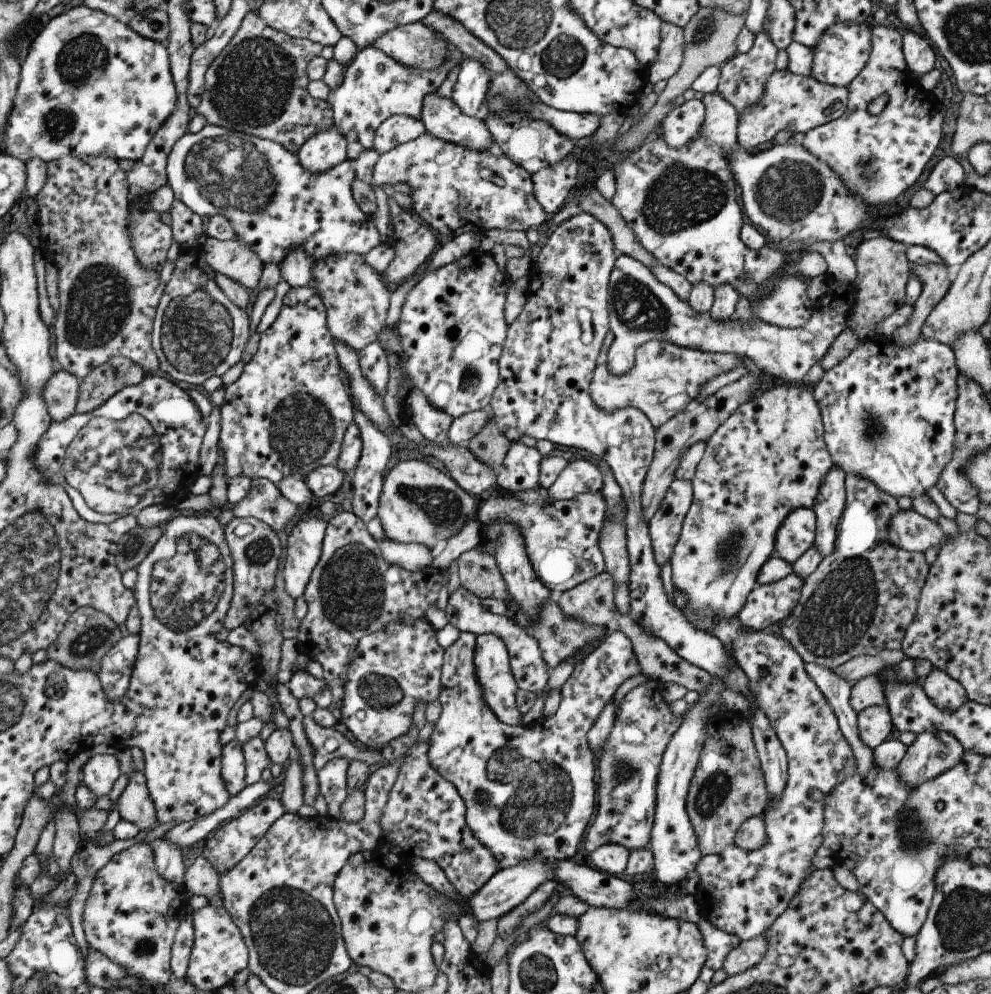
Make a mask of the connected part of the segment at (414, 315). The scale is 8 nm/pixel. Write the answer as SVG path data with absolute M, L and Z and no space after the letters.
M472 250L437 270L429 270L409 289L401 304L397 334L401 340L401 364L405 376L413 380L413 388L423 392L433 408L452 418L484 409L500 378L498 360L508 327L503 316L508 282L507 276L498 270L490 253Z

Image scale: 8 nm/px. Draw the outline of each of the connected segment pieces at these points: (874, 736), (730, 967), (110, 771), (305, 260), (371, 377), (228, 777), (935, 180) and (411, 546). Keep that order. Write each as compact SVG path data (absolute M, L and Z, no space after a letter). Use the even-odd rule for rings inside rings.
M885 705L867 706L856 713L857 736L869 750L879 746L891 732L892 722Z
M762 936L740 942L725 956L721 970L728 977L739 974L757 964L757 961L761 960L761 957L765 954L765 950L767 950L767 942Z
M95 754L81 768L81 783L96 799L107 796L118 777L119 764L114 755Z
M295 248L285 254L285 258L279 264L280 278L287 282L290 288L301 286L313 286L313 276L311 276L311 256L303 248Z
M373 341L362 349L356 351L357 363L361 376L371 384L373 392L383 398L385 386L388 381L388 364L386 352L377 341Z
M233 739L221 747L221 780L225 790L233 796L245 788L242 745Z
M944 157L931 168L922 186L925 190L929 190L931 194L937 196L937 194L949 192L949 190L953 190L963 183L964 173L961 165L951 157Z
M395 541L377 542L379 546L379 556L387 562L387 564L397 564L399 568L407 570L407 572L415 572L419 568L428 567L433 558L431 558L430 550L427 550L423 544L415 543L397 543Z

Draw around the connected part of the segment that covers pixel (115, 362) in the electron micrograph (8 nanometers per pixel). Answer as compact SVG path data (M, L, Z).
M109 357L79 380L74 412L91 412L118 390L141 382L145 376L139 364L125 357Z

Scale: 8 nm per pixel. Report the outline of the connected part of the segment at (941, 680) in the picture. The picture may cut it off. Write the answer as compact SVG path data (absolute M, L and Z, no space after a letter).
M932 667L921 681L923 692L931 703L943 710L957 710L963 702L967 702L963 687L943 670Z

